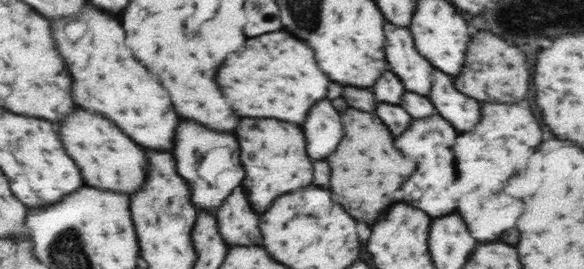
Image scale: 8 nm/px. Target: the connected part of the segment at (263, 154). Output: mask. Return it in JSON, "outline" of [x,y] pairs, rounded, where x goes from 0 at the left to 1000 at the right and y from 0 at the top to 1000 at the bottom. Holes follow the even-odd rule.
{"outline":[[[420,439],[406,506],[413,513],[413,595],[420,602],[426,662],[420,669],[420,714],[406,706],[406,721],[385,751],[385,781],[372,796],[372,818],[378,825],[378,870],[385,870],[385,892],[396,914],[447,914],[440,796],[454,788],[474,729],[533,684],[533,595],[522,580],[522,513],[515,476],[495,454]],[[426,751],[433,751],[433,781],[440,781],[440,796],[426,773]]]}

